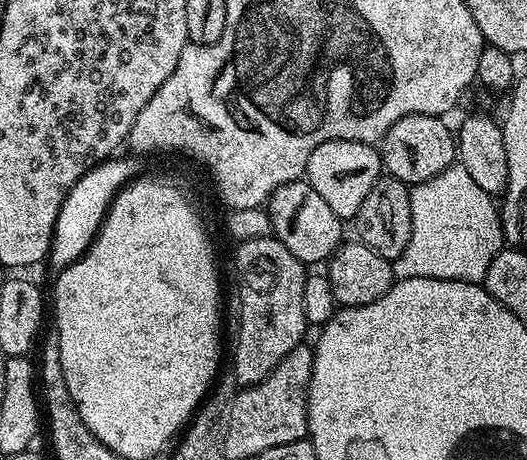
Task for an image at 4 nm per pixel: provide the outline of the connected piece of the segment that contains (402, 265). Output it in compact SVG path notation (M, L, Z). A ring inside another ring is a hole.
M459 164L450 165L441 175L433 175L420 185L410 186L411 190L411 234L405 251L393 263L393 273L400 281L410 277L441 279L442 281L464 281L478 285L489 271L489 263L505 247L503 223L500 210L493 202L492 194L481 191L469 176L469 171Z

